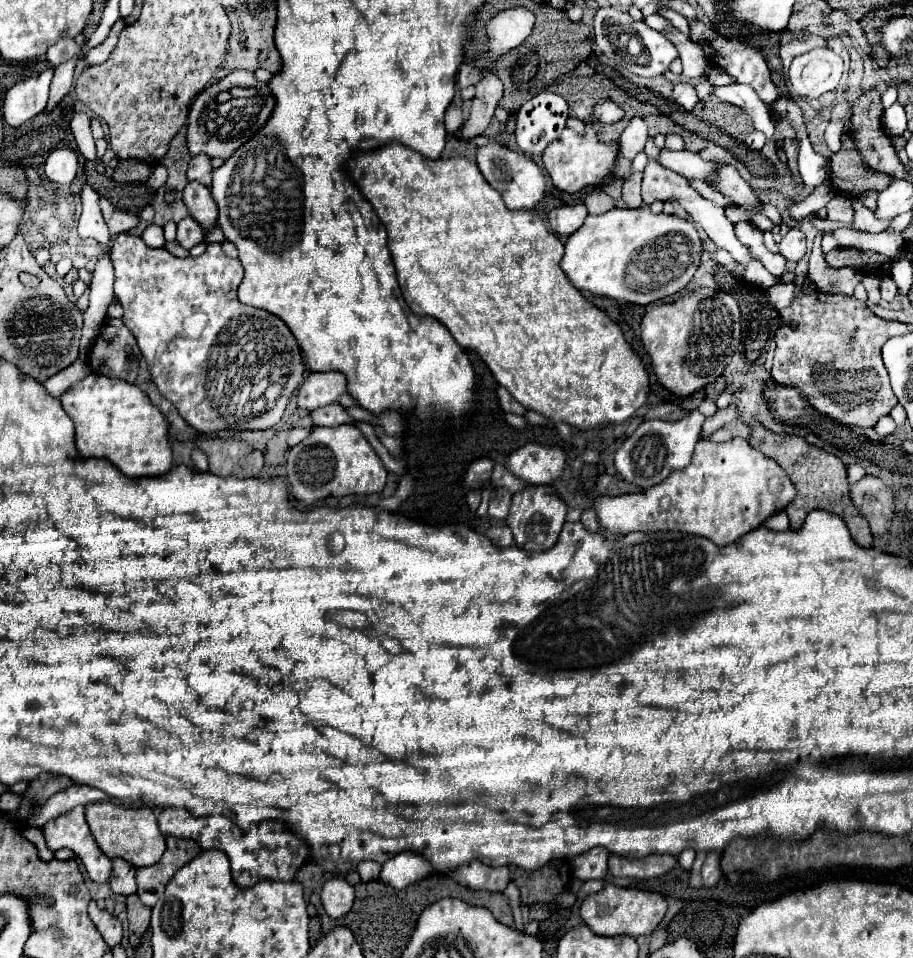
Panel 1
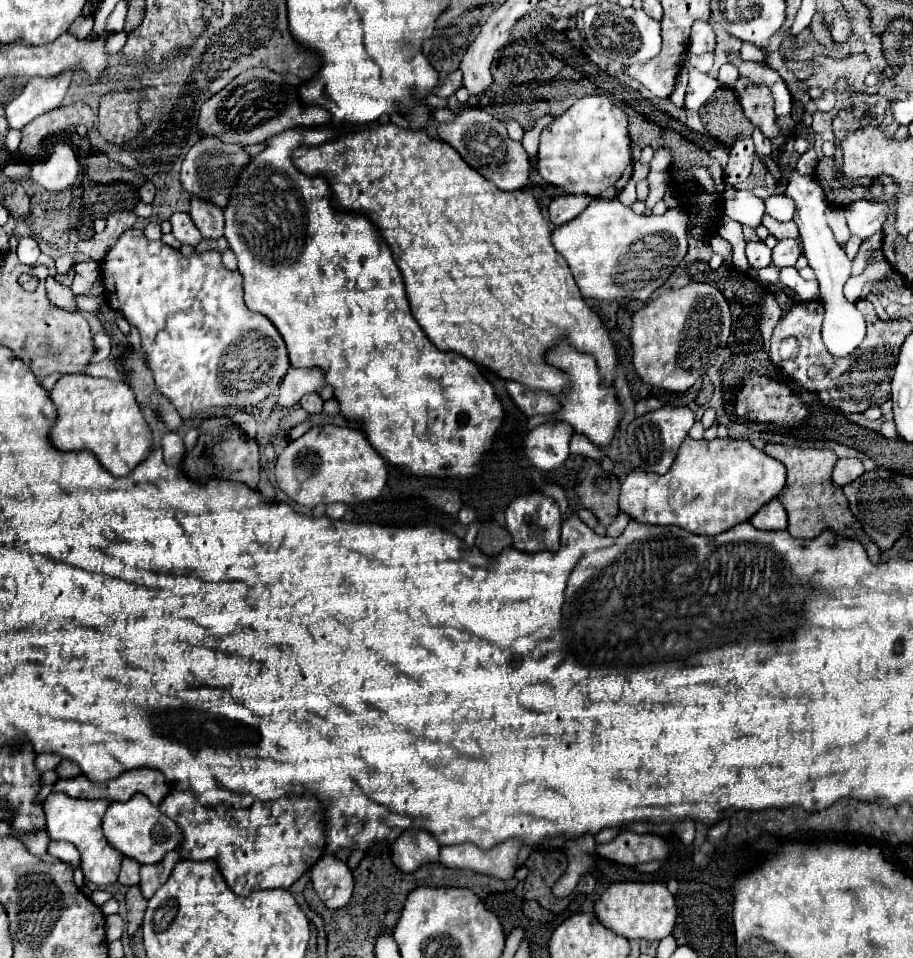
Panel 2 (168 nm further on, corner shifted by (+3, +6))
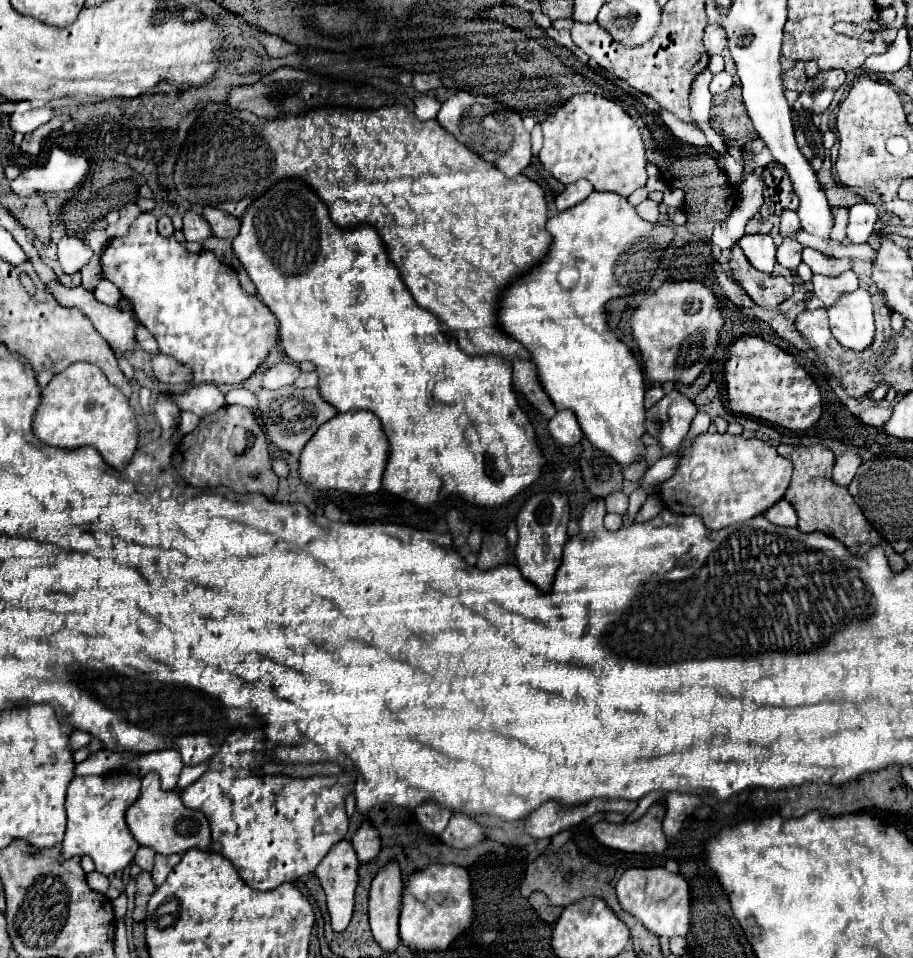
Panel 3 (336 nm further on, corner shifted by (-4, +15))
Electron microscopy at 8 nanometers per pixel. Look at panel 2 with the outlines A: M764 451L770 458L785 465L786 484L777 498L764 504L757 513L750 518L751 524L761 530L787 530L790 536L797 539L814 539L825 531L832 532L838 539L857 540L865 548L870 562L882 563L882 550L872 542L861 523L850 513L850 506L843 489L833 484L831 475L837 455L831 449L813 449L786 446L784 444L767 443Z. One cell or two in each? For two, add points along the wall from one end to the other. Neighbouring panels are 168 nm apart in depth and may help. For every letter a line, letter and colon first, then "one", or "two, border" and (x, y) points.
A: two, border (777, 498), (787, 516), (786, 529)

